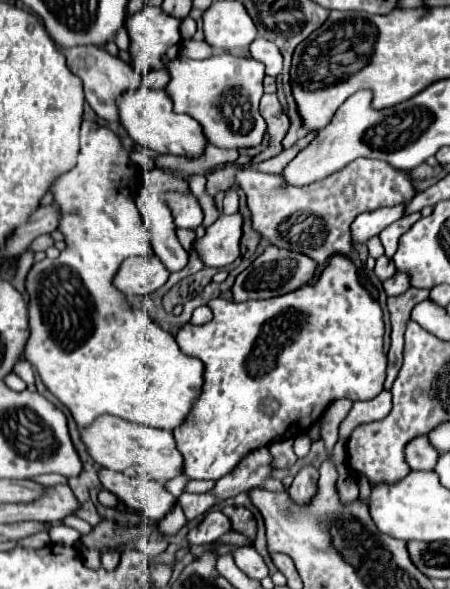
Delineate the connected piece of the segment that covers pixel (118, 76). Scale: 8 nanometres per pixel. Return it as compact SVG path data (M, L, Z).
M58 46L58 48L60 48L62 54L66 56L70 72L76 74L76 76L82 80L82 84L84 84L84 96L86 96L86 102L92 106L92 110L94 110L98 116L102 116L104 120L108 120L108 122L118 120L116 96L122 94L122 92L126 92L126 90L130 90L130 88L138 88L138 86L142 84L142 78L140 78L126 62L122 62L122 60L116 58L116 56L110 56L110 54L108 54L106 50L102 50L100 46L72 46L72 48L62 48L62 46Z

